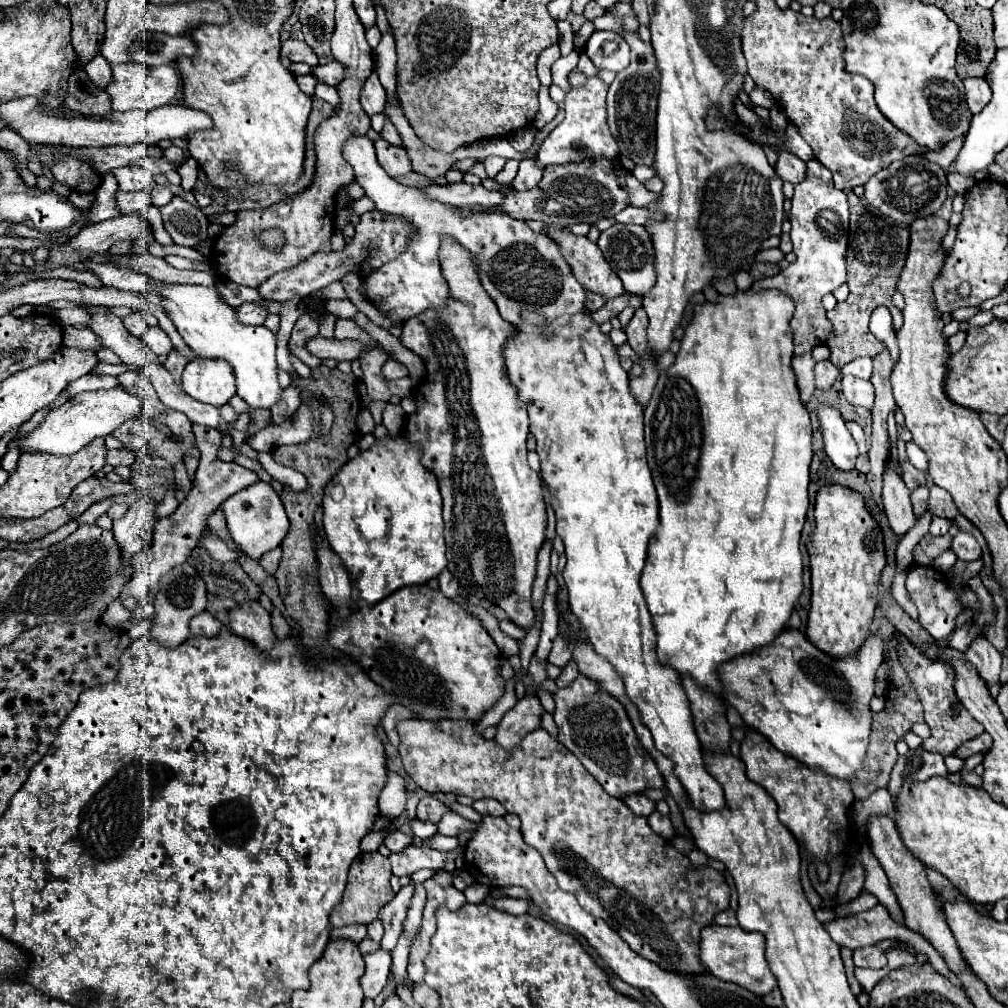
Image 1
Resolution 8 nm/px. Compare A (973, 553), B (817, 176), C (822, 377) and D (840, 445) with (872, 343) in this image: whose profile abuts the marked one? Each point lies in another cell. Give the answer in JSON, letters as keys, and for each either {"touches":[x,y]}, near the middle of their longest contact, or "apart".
{"A":"apart","B":{"touches":[847,238]},"C":{"touches":[834,364]},"D":"apart"}

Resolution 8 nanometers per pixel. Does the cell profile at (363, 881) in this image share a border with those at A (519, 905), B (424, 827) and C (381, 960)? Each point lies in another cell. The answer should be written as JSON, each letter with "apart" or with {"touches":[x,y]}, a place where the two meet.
{"A":"apart","B":"apart","C":"apart"}

